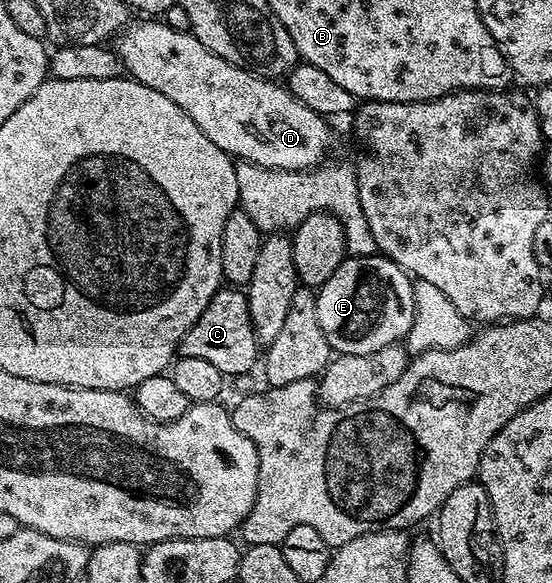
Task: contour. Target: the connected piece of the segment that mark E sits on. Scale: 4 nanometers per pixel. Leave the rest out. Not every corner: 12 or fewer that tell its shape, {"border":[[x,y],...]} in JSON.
{"border":[[346,256],[316,290],[337,355],[404,342],[414,278]]}

